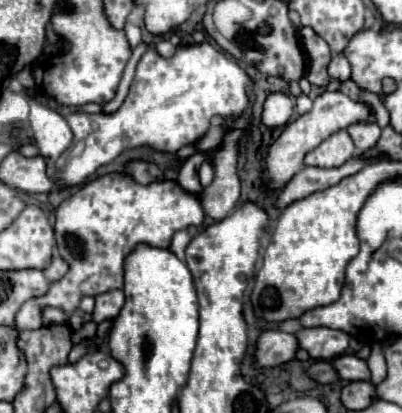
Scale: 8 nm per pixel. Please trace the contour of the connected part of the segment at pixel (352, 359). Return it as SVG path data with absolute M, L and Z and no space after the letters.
M342 354L342 356L334 358L332 366L340 380L368 380L370 378L366 360L360 360L354 354Z

